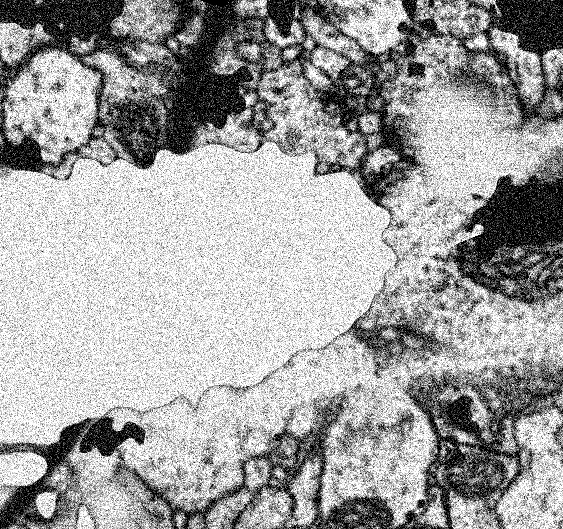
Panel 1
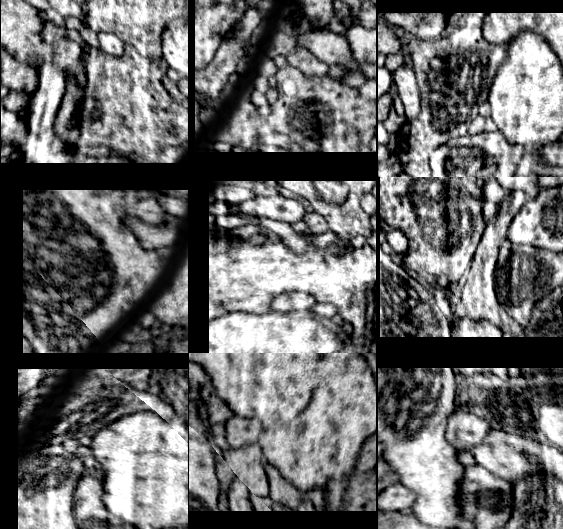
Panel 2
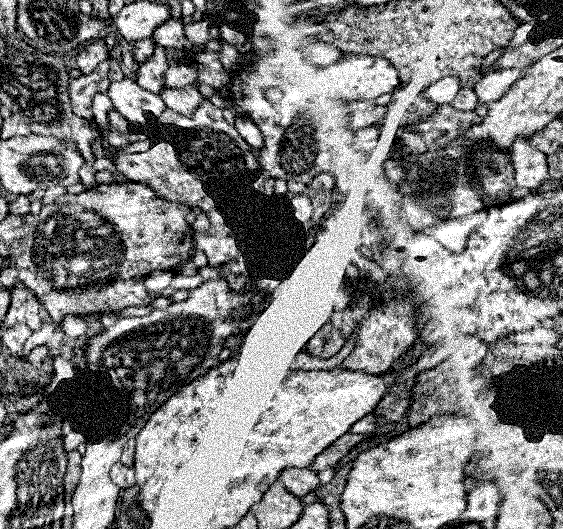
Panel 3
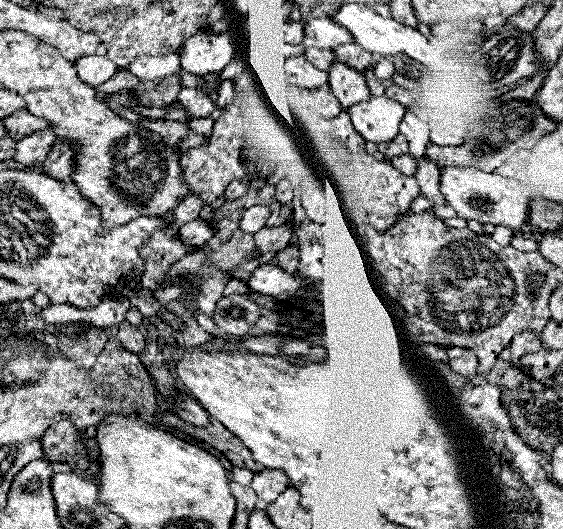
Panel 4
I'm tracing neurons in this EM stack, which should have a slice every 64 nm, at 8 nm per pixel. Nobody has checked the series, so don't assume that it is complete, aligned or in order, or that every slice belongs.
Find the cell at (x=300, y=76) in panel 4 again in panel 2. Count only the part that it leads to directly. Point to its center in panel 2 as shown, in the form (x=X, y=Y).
(x=332, y=49)

